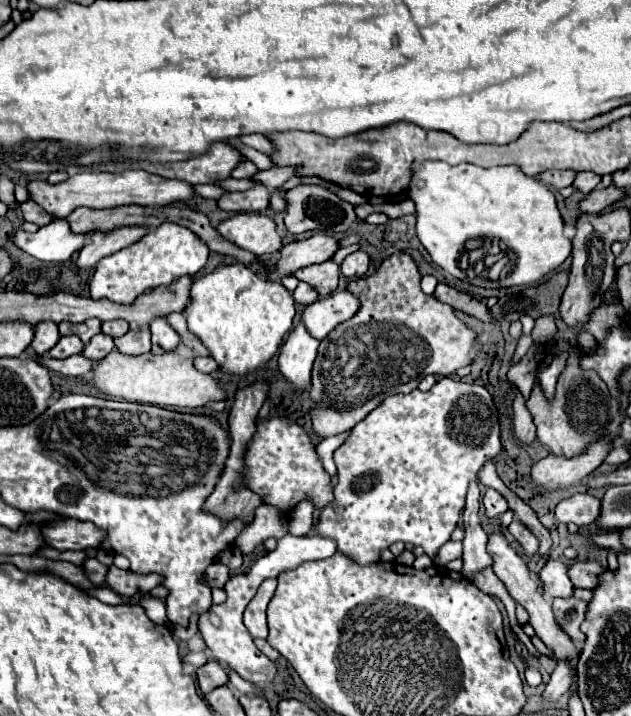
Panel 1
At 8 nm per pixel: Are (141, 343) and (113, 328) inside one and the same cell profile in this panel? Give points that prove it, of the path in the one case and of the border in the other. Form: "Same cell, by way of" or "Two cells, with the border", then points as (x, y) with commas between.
Two cells, with the border (114, 339), (120, 338), (120, 336), (124, 336), (126, 332), (129, 332), (129, 329), (131, 327)

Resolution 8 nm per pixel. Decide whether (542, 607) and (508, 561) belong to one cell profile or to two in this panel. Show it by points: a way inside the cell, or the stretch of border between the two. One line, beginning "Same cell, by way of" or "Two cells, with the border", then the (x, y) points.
Same cell, by way of (528, 585)

